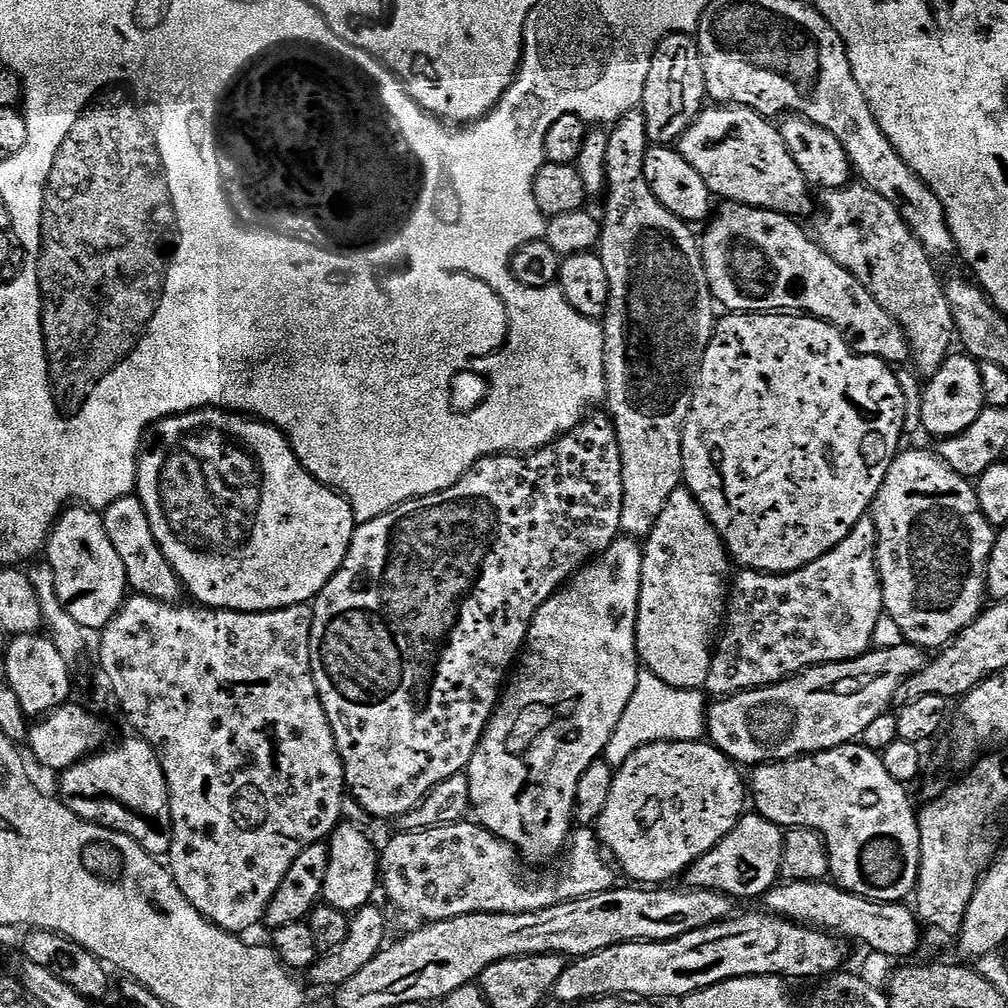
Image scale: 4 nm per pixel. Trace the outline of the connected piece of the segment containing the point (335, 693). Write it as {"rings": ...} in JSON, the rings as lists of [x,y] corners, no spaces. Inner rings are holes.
{"rings":[[[585,415],[569,432],[537,452],[529,452],[525,456],[484,456],[461,480],[454,482],[454,486],[429,496],[419,496],[417,500],[408,500],[378,518],[363,521],[352,536],[350,550],[342,566],[311,605],[312,677],[332,727],[340,760],[344,763],[344,782],[350,795],[377,821],[395,821],[413,811],[436,784],[467,769],[488,728],[488,721],[502,699],[502,689],[509,679],[510,669],[517,663],[528,639],[528,627],[534,614],[585,564],[607,550],[612,541],[621,535],[622,450],[611,415],[592,415]]]}

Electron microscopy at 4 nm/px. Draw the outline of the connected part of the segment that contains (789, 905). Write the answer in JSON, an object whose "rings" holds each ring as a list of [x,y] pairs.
{"rings":[[[780,882],[777,883],[776,887],[764,893],[762,903],[764,903],[763,907],[771,912],[773,916],[784,916],[788,920],[793,920],[796,924],[815,926],[829,934],[837,934],[842,938],[849,936],[852,940],[861,940],[866,946],[865,949],[881,952],[891,958],[908,956],[920,944],[922,925],[907,903],[880,904],[876,900],[867,900],[861,896],[856,896],[835,882]]]}

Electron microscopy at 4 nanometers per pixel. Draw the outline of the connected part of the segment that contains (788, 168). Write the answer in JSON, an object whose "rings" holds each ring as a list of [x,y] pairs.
{"rings":[[[737,104],[705,107],[682,134],[678,150],[702,174],[713,197],[721,201],[769,208],[793,218],[801,218],[812,208],[808,179],[798,170],[798,162],[794,162],[779,127],[754,110]]]}

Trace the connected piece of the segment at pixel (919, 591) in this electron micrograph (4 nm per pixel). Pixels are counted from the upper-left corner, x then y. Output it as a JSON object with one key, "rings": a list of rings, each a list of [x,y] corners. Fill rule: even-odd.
{"rings":[[[912,448],[901,451],[896,461],[890,466],[882,486],[878,490],[876,500],[873,502],[870,515],[876,524],[876,565],[882,586],[885,613],[898,622],[898,630],[909,644],[925,650],[940,650],[955,640],[956,635],[966,626],[970,626],[980,617],[986,607],[986,581],[988,578],[988,559],[996,541],[997,529],[988,521],[986,514],[982,514],[982,506],[976,497],[973,481],[969,477],[950,470],[950,466],[935,451],[927,452],[924,448]]]}

